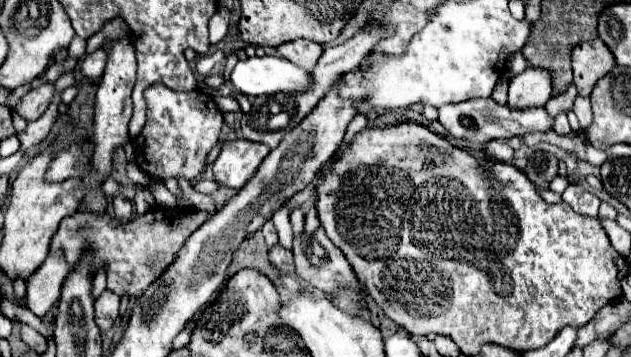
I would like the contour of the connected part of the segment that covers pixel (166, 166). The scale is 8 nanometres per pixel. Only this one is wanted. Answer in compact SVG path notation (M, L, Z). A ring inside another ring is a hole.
M161 83L145 89L147 123L143 131L131 141L135 147L135 161L139 167L159 179L185 177L195 179L205 169L205 155L215 147L223 125L223 113L217 109L211 95L193 89L177 93Z

